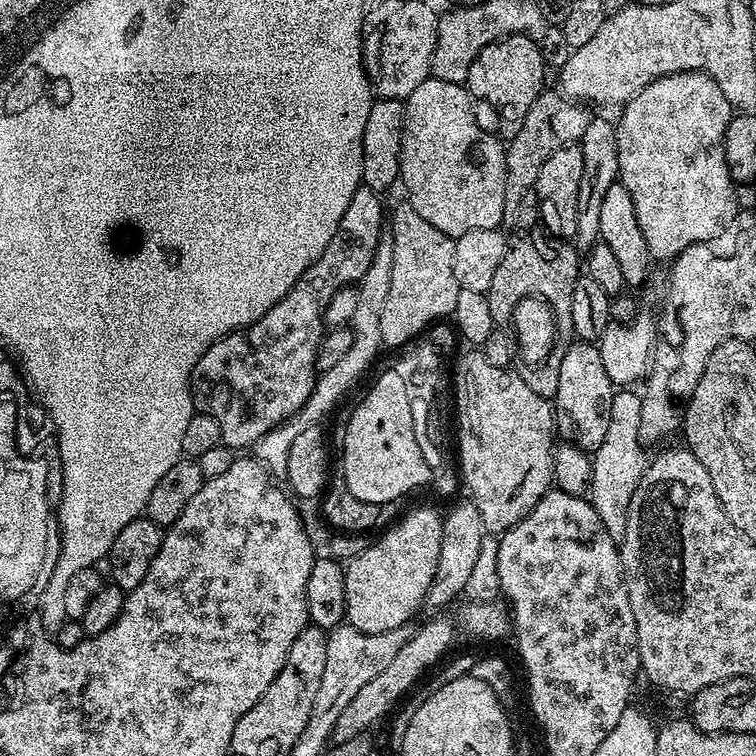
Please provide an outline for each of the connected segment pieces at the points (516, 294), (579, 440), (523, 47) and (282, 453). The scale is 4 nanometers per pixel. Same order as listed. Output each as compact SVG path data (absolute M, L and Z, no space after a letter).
M528 228L514 233L508 240L508 248L498 270L494 270L494 282L490 282L486 293L490 302L490 318L494 318L497 326L504 326L511 321L518 302L527 296L543 297L552 302L556 292L571 294L576 280L582 275L582 260L576 255L577 249L567 239L549 236L540 230L531 232Z
M573 342L564 356L559 357L560 373L558 374L558 390L554 397L554 424L561 437L567 438L577 448L594 450L602 446L602 438L606 438L606 430L610 426L610 406L614 395L614 385L610 382L610 374L606 374L606 366L602 366L602 354L595 343Z
M526 34L503 36L500 40L490 42L478 58L474 58L474 66L470 66L467 89L477 101L489 104L506 123L519 125L526 118L530 106L545 91L544 72L546 65L539 43Z
M385 230L380 235L378 250L374 252L374 262L370 262L370 270L358 281L358 306L350 323L352 330L352 345L350 354L345 354L337 365L324 372L317 379L310 398L299 408L289 420L262 434L254 446L255 459L259 460L273 477L286 477L286 462L290 458L290 445L302 430L308 430L315 424L323 425L324 419L344 400L344 395L364 376L364 371L376 360L376 355L382 352L382 306L386 306L386 294L390 294L390 274L394 274L394 246L392 233Z

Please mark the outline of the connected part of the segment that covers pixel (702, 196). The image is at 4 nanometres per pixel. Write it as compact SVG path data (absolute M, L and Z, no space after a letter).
M675 72L650 82L650 86L646 86L635 98L623 105L621 112L624 113L621 114L620 120L615 121L618 166L620 167L619 183L624 184L626 190L630 190L630 196L634 198L634 212L638 214L638 226L642 226L642 234L646 237L646 246L650 250L653 261L671 262L682 254L682 250L686 250L698 242L718 238L718 234L722 234L722 230L726 226L730 226L730 222L734 222L734 218L738 214L735 202L736 184L726 166L726 154L724 153L726 126L732 121L734 109L726 98L726 94L722 94L722 90L718 90L718 82L714 82L714 78L710 78L705 72Z

